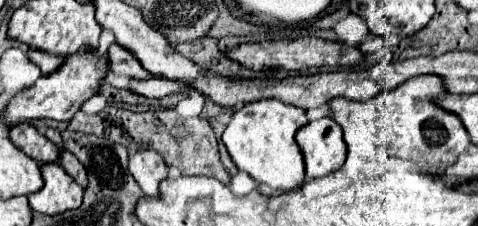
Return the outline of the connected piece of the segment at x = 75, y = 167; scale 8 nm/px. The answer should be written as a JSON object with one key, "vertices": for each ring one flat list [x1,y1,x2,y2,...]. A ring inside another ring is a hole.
{"vertices":[[62,150,60,152,60,160,58,160,60,164,62,164,62,168,82,186,82,188,86,188,86,184,88,184,88,178,86,178,86,170,84,170,84,166,78,162,78,158,72,154,72,152,68,152,68,150]]}

